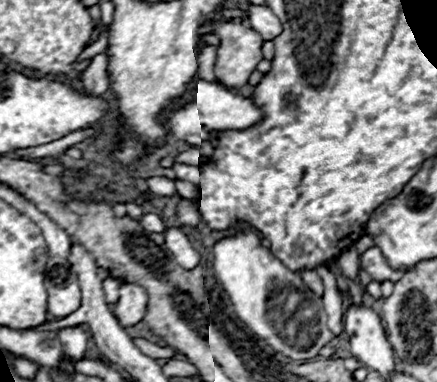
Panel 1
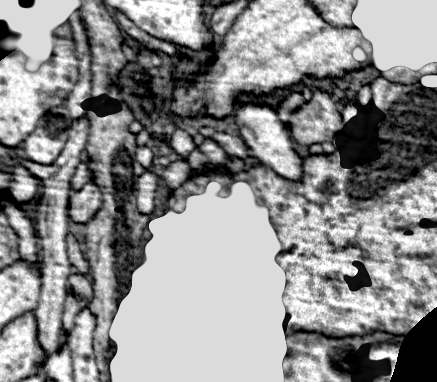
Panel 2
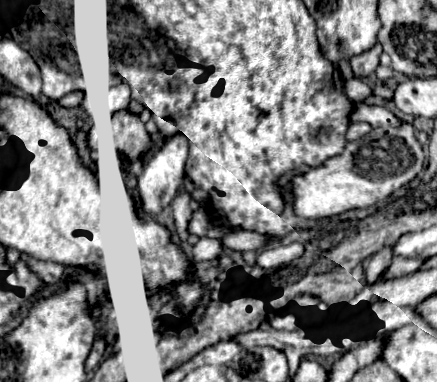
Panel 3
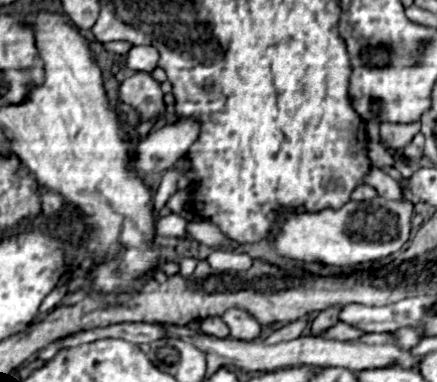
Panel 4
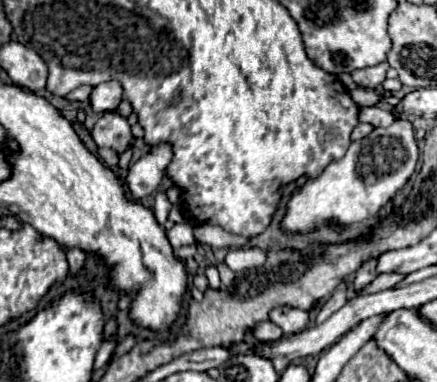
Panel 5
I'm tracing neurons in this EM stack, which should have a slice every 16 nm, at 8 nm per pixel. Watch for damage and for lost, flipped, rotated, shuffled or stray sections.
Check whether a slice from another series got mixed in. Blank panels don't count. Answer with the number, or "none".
none

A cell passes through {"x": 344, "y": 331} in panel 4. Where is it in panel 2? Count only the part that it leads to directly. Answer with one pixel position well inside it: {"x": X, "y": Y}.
{"x": 71, "y": 307}

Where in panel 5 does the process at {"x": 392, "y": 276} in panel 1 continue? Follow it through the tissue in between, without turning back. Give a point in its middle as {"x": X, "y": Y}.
{"x": 369, "y": 77}

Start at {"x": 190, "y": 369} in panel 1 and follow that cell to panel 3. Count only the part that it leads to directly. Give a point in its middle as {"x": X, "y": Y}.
{"x": 380, "y": 263}

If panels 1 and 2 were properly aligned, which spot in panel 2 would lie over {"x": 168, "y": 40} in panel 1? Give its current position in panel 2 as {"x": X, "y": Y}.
{"x": 290, "y": 40}

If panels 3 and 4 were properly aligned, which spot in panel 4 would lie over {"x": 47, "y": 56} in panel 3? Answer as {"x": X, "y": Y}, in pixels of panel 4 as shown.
{"x": 110, "y": 2}

